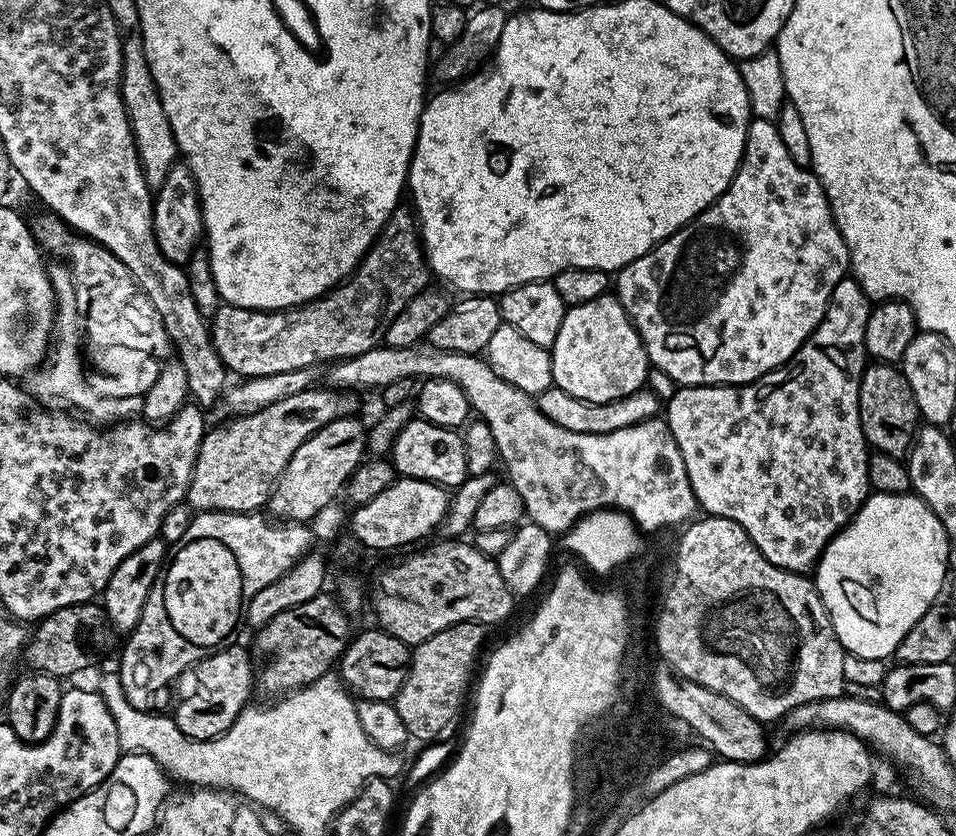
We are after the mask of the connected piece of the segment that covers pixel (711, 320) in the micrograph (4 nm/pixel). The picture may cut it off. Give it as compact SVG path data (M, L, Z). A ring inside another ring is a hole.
M753 119L748 125L748 137L744 143L744 157L740 160L738 170L730 182L730 186L706 210L702 210L680 228L674 235L668 236L651 248L642 258L621 268L614 276L614 295L636 327L636 333L648 355L649 365L655 371L669 376L677 386L693 384L749 384L762 374L775 368L781 368L800 347L808 341L808 336L824 321L828 312L828 303L832 300L832 292L838 282L845 279L849 271L848 247L836 219L828 205L820 178L805 165L794 162L790 154L786 154L786 146L778 134L775 123L770 120Z

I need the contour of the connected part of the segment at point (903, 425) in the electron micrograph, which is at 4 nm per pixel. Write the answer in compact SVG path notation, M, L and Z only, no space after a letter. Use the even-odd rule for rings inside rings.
M872 362L865 367L860 375L860 417L864 439L877 453L907 457L908 447L918 431L916 420L921 419L921 414L903 371L895 363Z

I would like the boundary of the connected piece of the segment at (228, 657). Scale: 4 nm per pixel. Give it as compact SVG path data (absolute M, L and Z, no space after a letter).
M239 646L224 648L180 673L174 684L175 699L176 696L180 699L176 704L174 719L178 730L182 730L182 734L195 740L212 740L216 736L222 736L224 731L238 718L241 710L249 707L251 700L248 699L252 696L252 688L254 692L254 660L249 649L244 648L239 648Z

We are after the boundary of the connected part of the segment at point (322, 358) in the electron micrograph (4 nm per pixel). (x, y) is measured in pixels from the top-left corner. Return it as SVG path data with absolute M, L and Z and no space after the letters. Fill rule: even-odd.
M398 206L351 276L324 296L319 296L309 304L299 304L297 308L277 308L275 312L221 303L217 313L210 319L214 350L227 371L232 374L237 372L240 378L286 374L311 364L327 365L329 362L349 360L351 356L366 354L371 348L381 347L386 330L390 330L394 318L398 318L408 303L429 284L430 269L420 242L418 217L411 207Z

